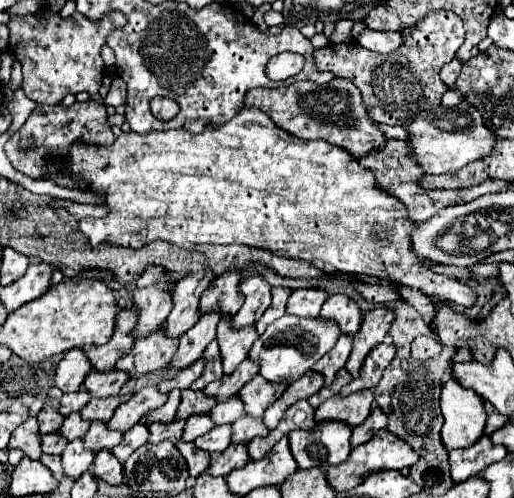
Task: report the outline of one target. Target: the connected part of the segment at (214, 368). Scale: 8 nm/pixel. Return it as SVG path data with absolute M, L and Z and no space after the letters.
M213 341L213 343L205 349L203 359L205 359L205 371L203 371L201 379L197 379L197 381L191 385L191 387L197 387L197 389L205 389L211 381L223 379L223 369L221 369L221 357L219 357L217 341Z

